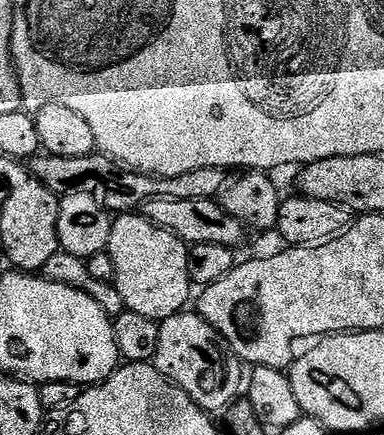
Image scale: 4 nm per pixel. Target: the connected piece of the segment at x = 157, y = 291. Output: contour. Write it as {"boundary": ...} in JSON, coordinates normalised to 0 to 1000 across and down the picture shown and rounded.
{"boundary":[[[310,492],[297,499],[279,559],[279,582],[294,593],[299,664],[315,676],[320,706],[346,722],[422,738],[479,715],[500,697],[503,655],[492,639],[492,570],[440,529],[419,529],[370,492]]]}

